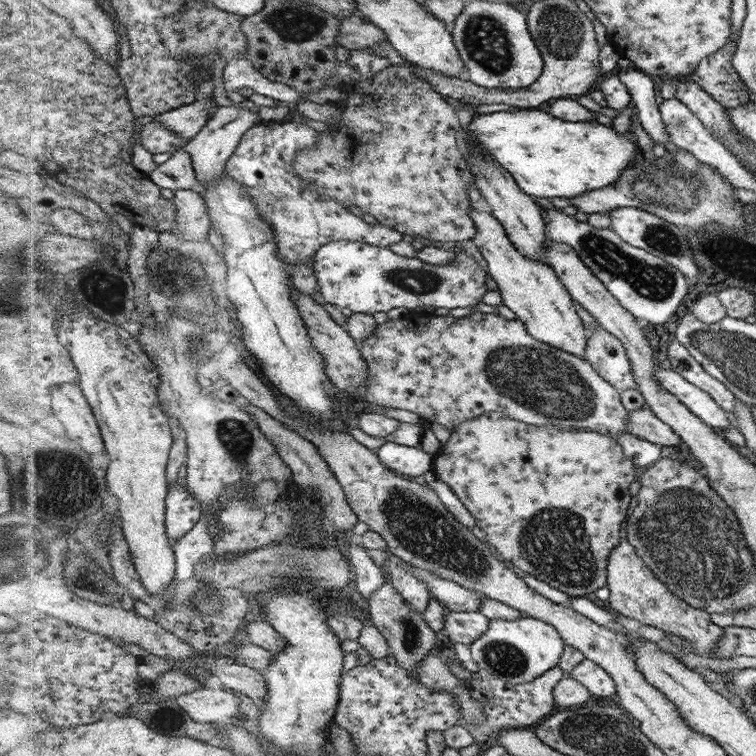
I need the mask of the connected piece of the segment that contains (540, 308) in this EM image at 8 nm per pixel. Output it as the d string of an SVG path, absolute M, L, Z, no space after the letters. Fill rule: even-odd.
M475 209L470 215L477 227L477 234L472 241L484 257L487 272L496 282L503 303L524 323L534 339L584 359L589 343L588 331L575 311L572 295L565 289L553 267L548 262L522 254L494 215Z

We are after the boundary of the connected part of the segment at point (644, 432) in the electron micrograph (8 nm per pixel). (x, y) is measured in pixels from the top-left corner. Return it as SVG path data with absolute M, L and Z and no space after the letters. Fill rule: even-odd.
M646 406L630 411L627 432L658 445L677 447L682 444L680 436Z

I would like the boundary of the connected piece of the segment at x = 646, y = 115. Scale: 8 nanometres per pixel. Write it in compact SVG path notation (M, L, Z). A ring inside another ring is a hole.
M636 70L620 73L618 77L632 98L632 107L638 113L642 128L655 142L669 142L670 136L664 128L659 105L656 103L655 93L658 90L652 77Z

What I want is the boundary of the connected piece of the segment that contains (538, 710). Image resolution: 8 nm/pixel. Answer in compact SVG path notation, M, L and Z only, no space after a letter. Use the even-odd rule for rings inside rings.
M560 665L553 666L553 669L538 677L536 681L526 682L524 684L507 684L501 679L492 681L470 680L467 683L470 694L474 700L477 700L487 716L485 722L481 724L465 724L462 722L468 732L475 738L476 742L484 742L491 738L499 730L513 728L522 729L534 722L539 723L553 713L554 702L553 690L556 684L564 678L564 672Z

